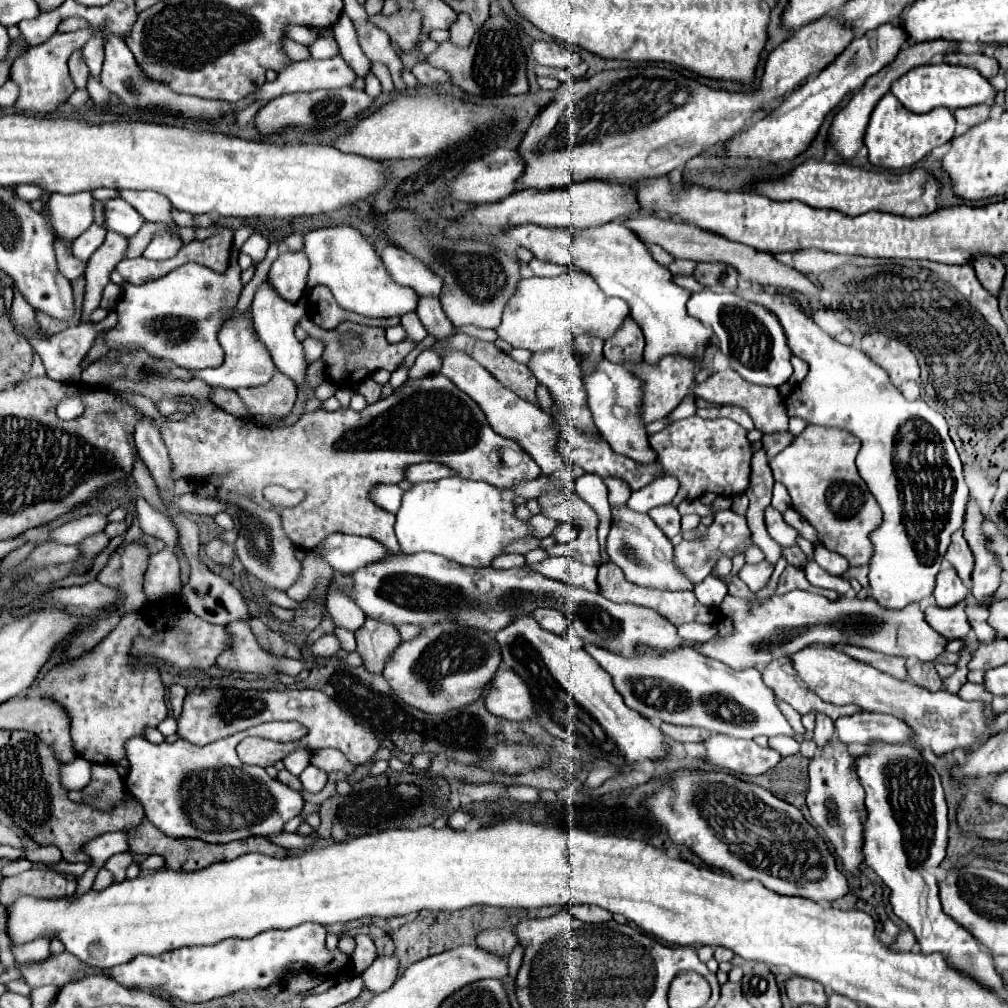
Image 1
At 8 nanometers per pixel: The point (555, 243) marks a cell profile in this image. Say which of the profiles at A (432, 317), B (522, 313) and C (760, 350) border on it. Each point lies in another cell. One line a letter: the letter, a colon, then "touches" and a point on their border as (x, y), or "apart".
A: apart
B: touches (605, 294)
C: touches (699, 320)

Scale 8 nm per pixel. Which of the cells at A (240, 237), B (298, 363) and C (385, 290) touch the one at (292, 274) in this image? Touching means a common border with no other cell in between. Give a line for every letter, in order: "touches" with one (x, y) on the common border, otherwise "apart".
A: apart
B: touches (279, 295)
C: touches (308, 268)

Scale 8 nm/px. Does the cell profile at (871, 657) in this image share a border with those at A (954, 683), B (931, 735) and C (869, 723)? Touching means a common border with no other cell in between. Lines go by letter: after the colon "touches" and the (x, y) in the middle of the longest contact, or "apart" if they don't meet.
A: apart
B: touches (872, 666)
C: apart

